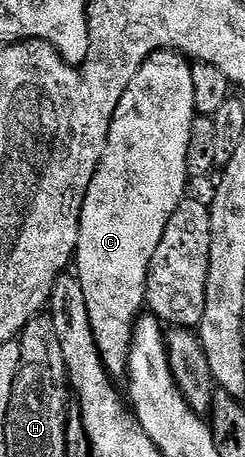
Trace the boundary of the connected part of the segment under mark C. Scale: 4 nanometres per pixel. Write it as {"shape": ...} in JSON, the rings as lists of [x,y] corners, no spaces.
{"shape":[[[154,51],[143,62],[117,105],[103,159],[89,185],[79,218],[79,246],[75,249],[73,271],[81,285],[81,293],[85,293],[85,307],[89,309],[97,349],[113,377],[127,374],[135,321],[147,301],[147,274],[153,253],[157,253],[157,245],[161,245],[161,237],[173,213],[188,194],[187,154],[193,121],[197,117],[191,68],[187,56],[178,51]]]}

